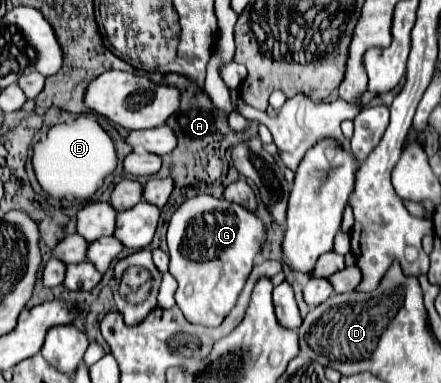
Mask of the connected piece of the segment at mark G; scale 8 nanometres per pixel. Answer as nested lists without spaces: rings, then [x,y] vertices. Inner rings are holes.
[[[195,196],[183,202],[175,210],[169,222],[169,230],[167,230],[167,246],[169,246],[169,258],[171,258],[169,272],[179,284],[175,292],[175,302],[191,324],[217,326],[223,322],[223,318],[235,306],[237,296],[243,290],[247,276],[251,274],[251,268],[255,264],[263,238],[265,238],[265,228],[253,212],[249,212],[247,208],[241,208],[239,204],[225,202],[221,198]]]

